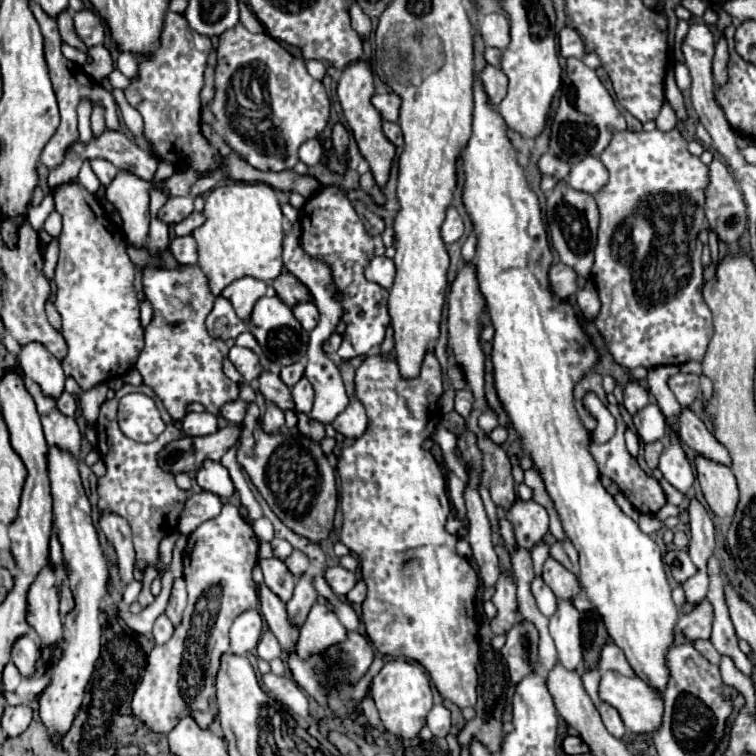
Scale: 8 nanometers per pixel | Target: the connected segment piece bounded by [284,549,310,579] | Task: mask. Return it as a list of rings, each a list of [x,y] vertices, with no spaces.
[[[294,549],[292,555],[290,555],[284,563],[286,563],[286,567],[290,569],[290,573],[292,573],[296,579],[298,579],[302,573],[306,573],[308,567],[310,567],[308,557],[306,557],[302,551],[298,551],[298,549]]]

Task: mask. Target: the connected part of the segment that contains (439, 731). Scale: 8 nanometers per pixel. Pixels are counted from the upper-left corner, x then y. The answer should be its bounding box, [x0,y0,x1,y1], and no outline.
[428,705,450,737]

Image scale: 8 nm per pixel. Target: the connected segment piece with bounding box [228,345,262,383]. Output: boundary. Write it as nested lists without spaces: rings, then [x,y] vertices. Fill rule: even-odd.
[[[234,345],[234,347],[230,349],[230,353],[228,353],[228,359],[230,359],[230,361],[234,363],[234,367],[242,373],[242,377],[244,377],[246,383],[258,379],[260,373],[262,373],[262,367],[260,367],[260,363],[258,363],[258,357],[256,357],[250,349],[246,349],[246,347],[236,347],[236,345]]]

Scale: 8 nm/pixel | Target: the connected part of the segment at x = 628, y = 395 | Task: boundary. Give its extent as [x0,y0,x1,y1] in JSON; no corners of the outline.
[624,381,648,415]

